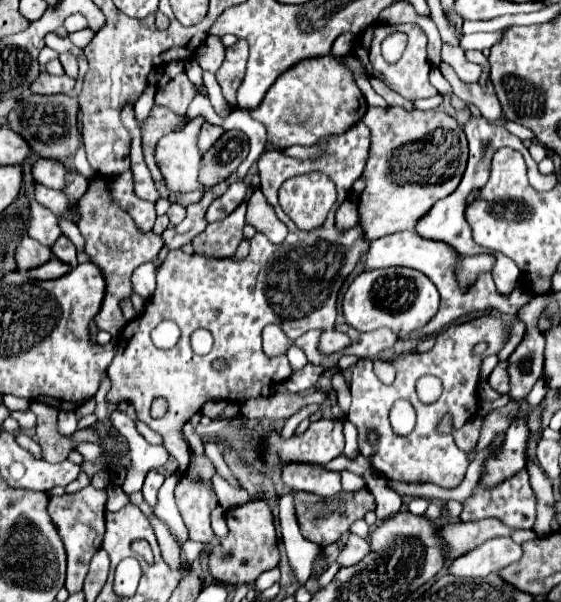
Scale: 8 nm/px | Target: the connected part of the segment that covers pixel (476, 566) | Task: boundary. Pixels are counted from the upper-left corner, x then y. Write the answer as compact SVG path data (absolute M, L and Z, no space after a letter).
M496 537L454 559L448 567L448 573L464 579L486 577L488 573L496 573L502 567L514 563L520 559L520 555L522 547L518 543L514 543L510 537Z

